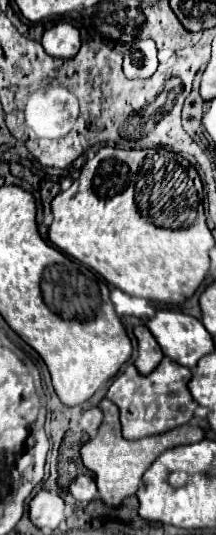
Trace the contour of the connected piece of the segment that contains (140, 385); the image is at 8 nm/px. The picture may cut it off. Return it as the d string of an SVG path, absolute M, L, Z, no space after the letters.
M162 359L162 363L150 373L140 375L132 363L128 363L120 375L112 381L106 397L114 401L120 409L120 421L122 421L122 435L126 439L142 439L150 435L160 435L164 431L170 431L174 427L180 427L188 423L194 417L194 411L198 403L192 399L188 391L188 381L192 373L188 367L182 367L174 363L172 359Z

